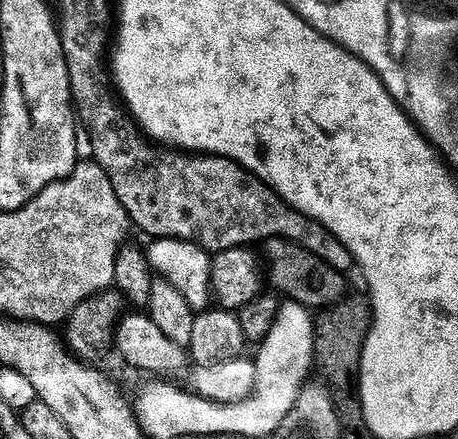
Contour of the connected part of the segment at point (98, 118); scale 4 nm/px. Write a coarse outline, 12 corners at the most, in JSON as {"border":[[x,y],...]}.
{"border":[[70,27],[72,103],[117,206],[210,253],[286,239],[349,272],[329,227],[219,155],[147,141],[102,35]]}

